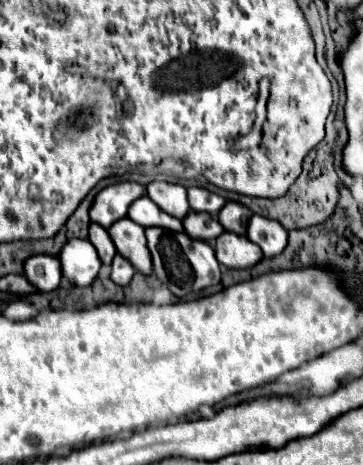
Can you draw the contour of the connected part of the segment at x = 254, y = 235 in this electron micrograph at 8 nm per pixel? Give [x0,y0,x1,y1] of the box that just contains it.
[246,215,288,257]

